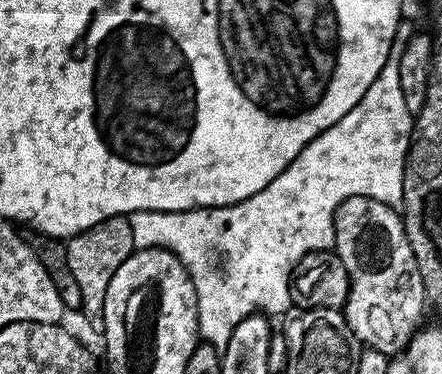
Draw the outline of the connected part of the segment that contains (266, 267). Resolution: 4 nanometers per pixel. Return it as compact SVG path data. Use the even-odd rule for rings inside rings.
M389 58L386 66L382 66L382 74L378 74L378 78L374 78L374 82L370 82L370 90L366 90L366 94L362 94L362 102L358 102L358 106L354 106L354 110L350 110L350 114L346 114L346 118L338 118L338 122L334 122L334 126L330 126L330 130L318 134L318 138L314 138L314 142L310 142L306 146L306 150L302 150L302 154L298 154L298 158L294 158L294 162L290 162L290 166L286 166L286 170L282 170L282 174L278 174L278 178L274 178L274 182L270 182L270 186L266 186L266 190L258 190L258 194L254 194L242 202L231 204L230 206L222 206L221 208L195 208L185 212L167 212L166 210L129 212L127 217L130 222L130 234L134 234L134 249L165 248L173 252L184 263L185 270L190 272L191 278L196 285L196 308L201 313L205 331L209 331L214 336L212 338L217 345L223 346L228 340L228 336L233 333L233 327L238 326L238 322L242 322L248 316L263 314L269 318L275 318L275 316L282 315L287 308L291 309L293 307L290 281L296 271L296 263L311 252L326 252L335 249L336 231L334 230L334 218L336 217L338 206L342 202L346 202L346 198L365 196L366 198L374 198L383 204L403 205L404 160L408 156L408 144L412 140L412 122L413 117L404 111L402 86L398 82L396 60ZM215 256L220 256L221 272L216 268L212 268L212 259Z

